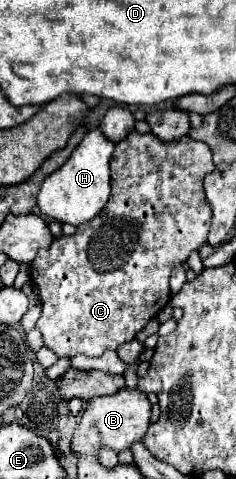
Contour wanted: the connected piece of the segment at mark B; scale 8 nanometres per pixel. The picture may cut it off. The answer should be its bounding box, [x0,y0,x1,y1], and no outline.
[73,387,151,455]

